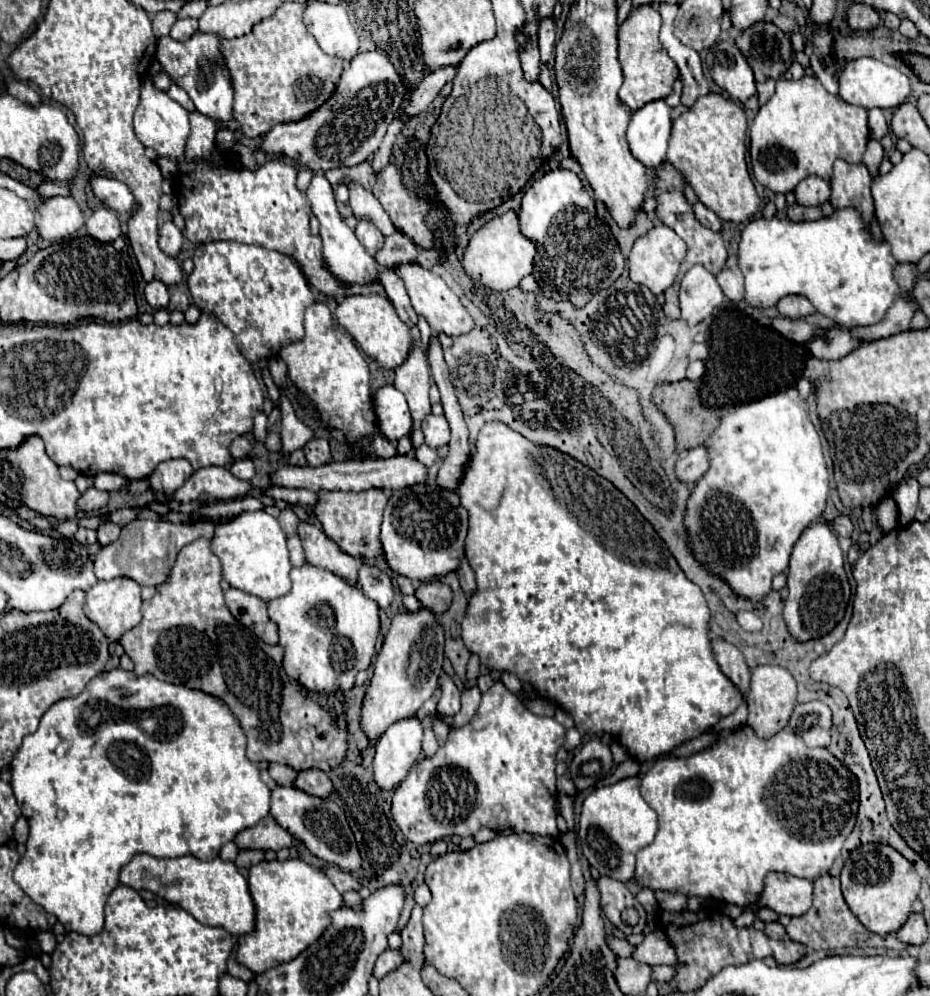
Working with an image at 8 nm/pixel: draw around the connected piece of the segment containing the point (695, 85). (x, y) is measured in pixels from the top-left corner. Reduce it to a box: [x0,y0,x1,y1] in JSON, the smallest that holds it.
[659,4,709,108]

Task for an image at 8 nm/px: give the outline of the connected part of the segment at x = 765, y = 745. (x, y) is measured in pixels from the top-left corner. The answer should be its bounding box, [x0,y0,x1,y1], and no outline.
[635,726,859,906]

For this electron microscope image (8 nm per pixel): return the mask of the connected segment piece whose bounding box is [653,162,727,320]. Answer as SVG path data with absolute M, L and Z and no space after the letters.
M663 162L663 166L657 170L657 174L655 174L655 178L653 178L653 196L655 196L655 200L657 200L657 210L655 210L655 214L657 214L657 218L659 218L665 226L673 228L673 230L685 240L685 244L687 244L687 256L685 256L685 260L683 260L683 264L681 264L681 270L679 270L679 274L677 274L677 280L675 280L675 284L665 292L665 306L663 306L663 312L665 312L665 316L667 316L669 320L677 320L677 318L679 318L679 300L677 300L677 292L679 292L679 280L683 278L683 274L685 274L691 266L701 264L701 266L705 266L711 274L717 276L717 274L723 270L725 262L727 262L727 250L725 250L723 238L721 238L719 234L711 232L709 228L701 226L701 222L697 222L695 212L693 212L693 206L687 202L683 190L685 190L685 176L683 176L683 172L677 170L673 164Z

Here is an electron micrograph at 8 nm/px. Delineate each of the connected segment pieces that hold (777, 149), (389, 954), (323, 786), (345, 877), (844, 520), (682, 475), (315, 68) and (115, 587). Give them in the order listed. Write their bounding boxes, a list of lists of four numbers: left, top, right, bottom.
[[751,76,869,194],[373,948,403,980],[293,770,333,796],[321,866,359,894],[831,516,853,538],[675,446,709,486],[219,2,343,138],[85,578,141,642]]

